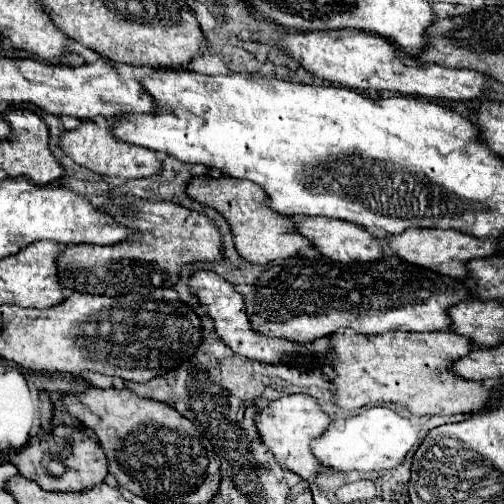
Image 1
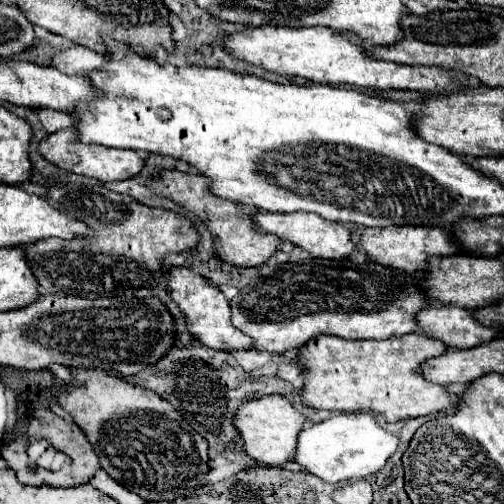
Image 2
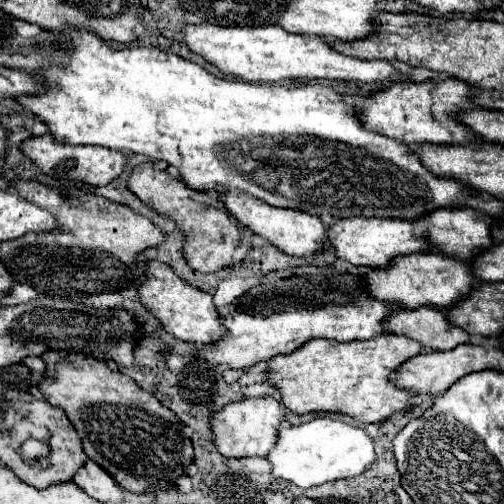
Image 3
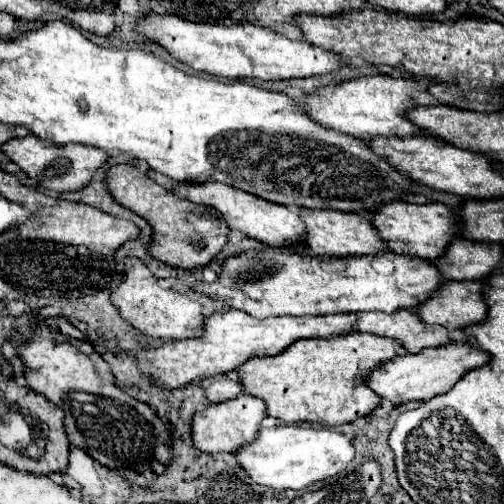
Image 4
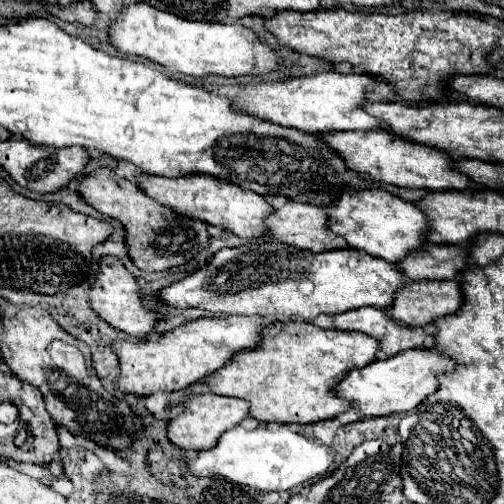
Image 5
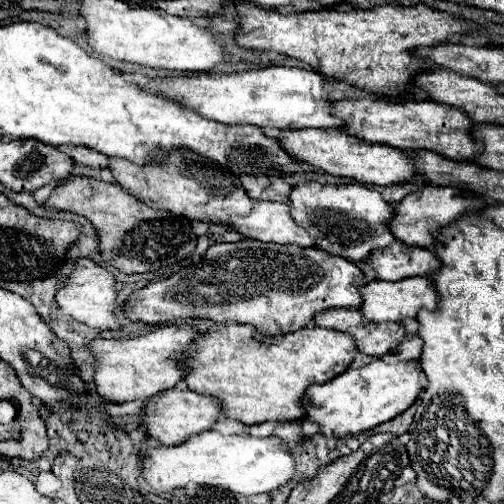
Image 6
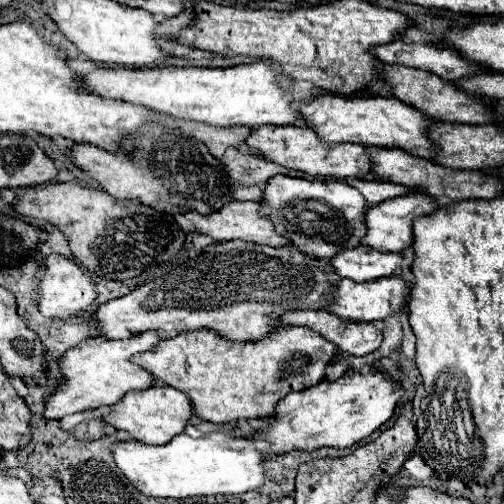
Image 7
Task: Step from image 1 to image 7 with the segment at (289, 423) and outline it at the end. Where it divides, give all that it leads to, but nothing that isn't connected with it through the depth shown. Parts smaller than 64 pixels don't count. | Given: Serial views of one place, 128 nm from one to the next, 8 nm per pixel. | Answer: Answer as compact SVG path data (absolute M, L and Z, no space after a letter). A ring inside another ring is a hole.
M152 386L140 392L126 392L120 402L104 416L104 422L116 430L128 432L134 440L144 444L166 444L180 434L190 420L190 400L184 392L170 386Z

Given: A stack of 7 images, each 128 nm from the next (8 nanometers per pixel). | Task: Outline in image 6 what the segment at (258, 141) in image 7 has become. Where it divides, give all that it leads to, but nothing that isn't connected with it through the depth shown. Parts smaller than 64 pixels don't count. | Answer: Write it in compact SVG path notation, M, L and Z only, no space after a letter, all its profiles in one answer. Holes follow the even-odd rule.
M284 130L278 136L280 148L284 148L296 162L304 162L314 166L316 170L324 170L332 176L348 176L364 184L402 184L412 178L416 178L414 172L414 160L408 152L402 152L398 148L386 146L386 144L372 144L366 140L358 140L354 136L344 134L342 130Z

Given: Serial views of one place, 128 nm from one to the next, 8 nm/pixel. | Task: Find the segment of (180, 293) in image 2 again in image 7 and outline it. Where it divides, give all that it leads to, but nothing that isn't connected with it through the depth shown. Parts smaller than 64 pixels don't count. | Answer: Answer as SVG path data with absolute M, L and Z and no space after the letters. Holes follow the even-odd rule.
M50 254L46 258L46 274L38 282L38 310L46 318L60 318L60 320L72 320L78 312L90 308L94 302L96 292L90 276L82 272L80 266L76 266L72 260L64 256Z

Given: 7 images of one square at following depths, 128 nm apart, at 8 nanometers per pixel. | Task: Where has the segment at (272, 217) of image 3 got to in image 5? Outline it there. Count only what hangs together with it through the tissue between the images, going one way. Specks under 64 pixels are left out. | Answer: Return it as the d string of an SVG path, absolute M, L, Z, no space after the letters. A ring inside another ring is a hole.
M140 174L136 176L136 184L140 190L144 190L144 194L154 198L158 204L164 204L180 212L180 216L188 216L192 220L200 220L210 226L230 230L242 238L266 236L268 232L264 228L264 218L272 214L272 206L260 194L242 190L240 186L232 182L226 182L208 174L192 174L192 176L178 176L178 178Z

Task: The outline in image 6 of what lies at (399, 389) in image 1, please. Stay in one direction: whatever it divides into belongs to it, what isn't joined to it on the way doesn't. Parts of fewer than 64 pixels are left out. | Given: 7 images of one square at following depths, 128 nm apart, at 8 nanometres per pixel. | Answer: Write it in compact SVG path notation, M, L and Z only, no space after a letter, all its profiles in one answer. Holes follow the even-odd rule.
M228 324L218 330L206 330L200 334L184 354L178 356L178 362L186 368L184 382L192 392L214 396L224 408L224 416L238 420L242 424L260 424L266 420L284 422L284 420L300 420L304 416L304 408L298 406L306 388L310 384L322 384L322 380L332 380L334 376L348 370L356 344L352 336L344 332L326 330L326 328L302 328L290 334L280 336L262 336L248 324Z

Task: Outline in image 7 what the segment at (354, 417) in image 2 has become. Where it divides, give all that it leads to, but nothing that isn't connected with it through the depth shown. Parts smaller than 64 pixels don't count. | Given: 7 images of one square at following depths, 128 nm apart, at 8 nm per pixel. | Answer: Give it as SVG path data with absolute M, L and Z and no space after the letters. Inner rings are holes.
M186 434L174 436L164 446L148 446L122 436L112 446L112 456L122 474L152 498L192 498L210 494L244 494L260 488L264 482L264 456L258 454L244 438L192 438Z

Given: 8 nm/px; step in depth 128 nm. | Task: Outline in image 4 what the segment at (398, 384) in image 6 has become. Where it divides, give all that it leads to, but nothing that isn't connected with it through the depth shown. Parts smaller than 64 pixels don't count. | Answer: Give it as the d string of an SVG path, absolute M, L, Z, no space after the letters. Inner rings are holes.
M452 342L452 344L440 346L440 348L424 348L418 354L404 354L400 358L392 358L392 360L380 364L376 370L372 370L366 378L366 384L376 394L380 394L380 398L392 402L394 406L406 404L412 400L426 402L432 396L448 392L460 380L460 376L464 376L472 368L478 368L486 362L488 362L486 352L476 350L468 344Z

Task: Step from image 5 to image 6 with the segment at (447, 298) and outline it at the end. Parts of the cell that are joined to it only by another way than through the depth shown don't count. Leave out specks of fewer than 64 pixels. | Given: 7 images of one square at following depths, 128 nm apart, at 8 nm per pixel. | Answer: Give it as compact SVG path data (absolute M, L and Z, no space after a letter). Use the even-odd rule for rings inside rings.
M424 276L404 278L396 282L386 280L372 280L360 288L360 296L364 298L364 304L360 306L360 314L364 320L376 320L376 322L404 322L406 318L416 318L416 312L420 308L434 310L438 306L438 296L432 288L432 282Z

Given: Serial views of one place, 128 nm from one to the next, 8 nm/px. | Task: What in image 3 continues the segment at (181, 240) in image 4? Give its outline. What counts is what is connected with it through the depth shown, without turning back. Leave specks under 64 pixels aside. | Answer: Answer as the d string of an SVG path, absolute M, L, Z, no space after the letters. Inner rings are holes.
M144 162L134 166L130 178L128 178L128 190L136 194L142 202L148 202L152 210L156 210L160 216L170 218L176 222L180 232L184 234L186 242L182 248L182 254L186 258L186 264L196 272L216 272L224 266L240 264L246 256L250 246L252 232L242 228L236 218L232 218L224 204L212 194L190 190L180 178L172 178L164 170L154 168L152 162Z

